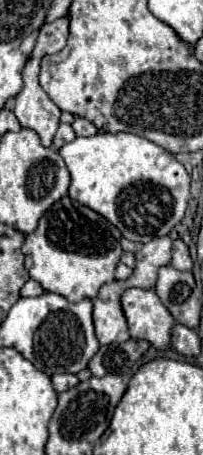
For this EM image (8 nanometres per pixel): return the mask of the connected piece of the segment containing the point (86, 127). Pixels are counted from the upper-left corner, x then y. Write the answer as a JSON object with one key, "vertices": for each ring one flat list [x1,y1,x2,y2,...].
{"vertices":[[75,117,75,121,73,121,71,127,73,127,75,135,95,135,97,133,97,127,91,121,81,119,81,117]]}

